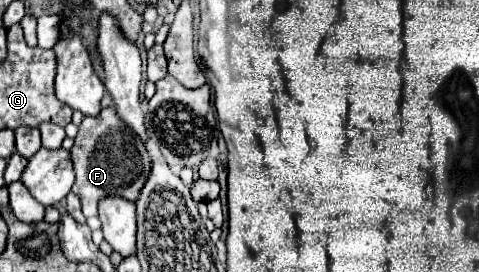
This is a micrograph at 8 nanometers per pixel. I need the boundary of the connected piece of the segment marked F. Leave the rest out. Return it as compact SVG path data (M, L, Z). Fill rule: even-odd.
M113 107L101 109L97 117L85 117L79 125L79 133L75 137L75 145L71 147L71 159L75 165L75 185L73 191L81 197L83 215L97 215L97 203L103 197L117 195L129 201L137 201L137 195L145 183L145 175L149 175L149 153L143 141L117 119Z

